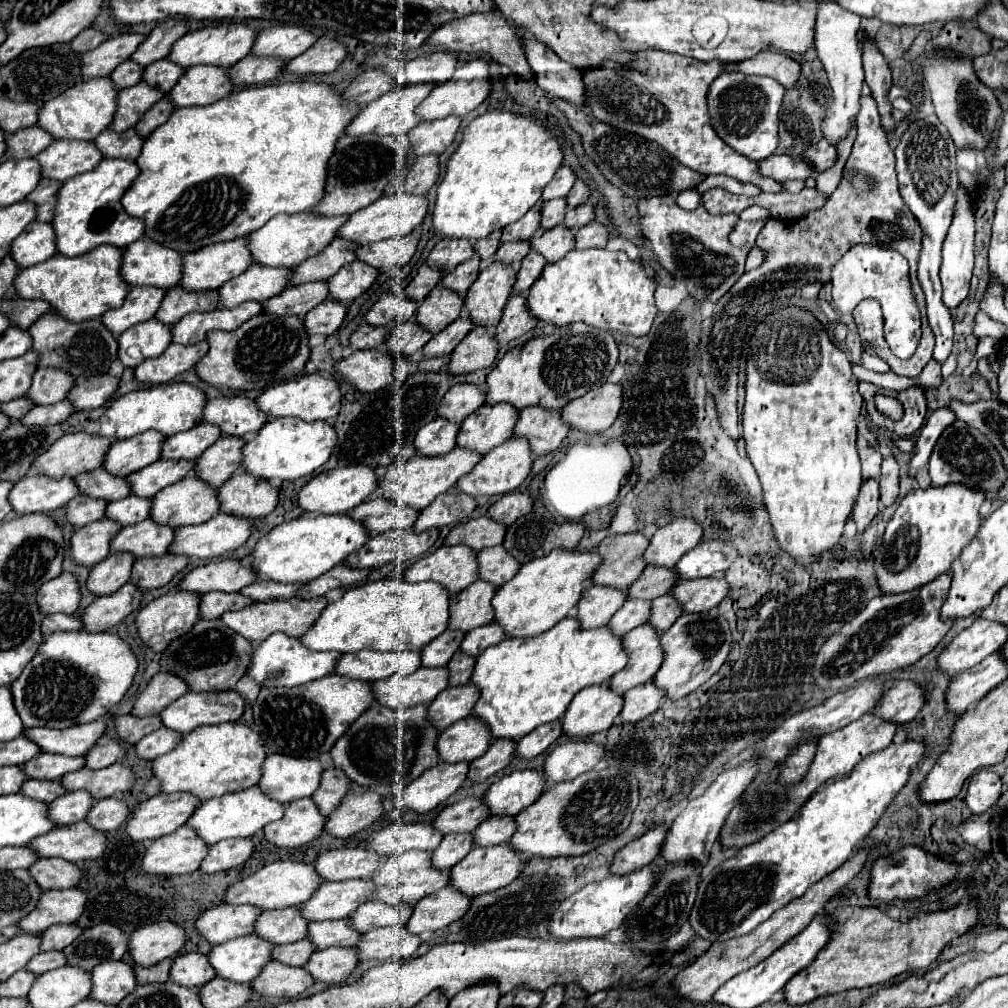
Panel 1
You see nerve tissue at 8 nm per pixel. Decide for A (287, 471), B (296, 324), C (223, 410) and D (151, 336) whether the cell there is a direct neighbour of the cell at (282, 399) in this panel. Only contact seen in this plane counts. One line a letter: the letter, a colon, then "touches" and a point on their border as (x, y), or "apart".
A: touches (302, 419)
B: touches (281, 382)
C: touches (261, 409)
D: apart

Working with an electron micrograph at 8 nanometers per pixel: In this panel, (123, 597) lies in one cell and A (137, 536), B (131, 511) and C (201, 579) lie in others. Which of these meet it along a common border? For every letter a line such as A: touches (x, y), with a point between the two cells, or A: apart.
A: apart
B: apart
C: apart

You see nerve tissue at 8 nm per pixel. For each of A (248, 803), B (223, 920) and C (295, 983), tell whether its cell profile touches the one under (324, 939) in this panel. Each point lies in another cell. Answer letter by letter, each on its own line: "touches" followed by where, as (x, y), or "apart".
A: apart
B: apart
C: apart

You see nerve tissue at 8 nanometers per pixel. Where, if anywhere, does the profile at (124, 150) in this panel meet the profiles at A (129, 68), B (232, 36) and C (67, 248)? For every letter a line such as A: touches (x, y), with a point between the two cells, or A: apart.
A: apart
B: apart
C: touches (120, 157)

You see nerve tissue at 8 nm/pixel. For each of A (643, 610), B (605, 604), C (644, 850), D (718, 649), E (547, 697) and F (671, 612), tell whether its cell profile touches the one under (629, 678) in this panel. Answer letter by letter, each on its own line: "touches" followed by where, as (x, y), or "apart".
A: touches (635, 627)
B: apart
C: apart
D: touches (663, 656)
E: touches (627, 662)
F: touches (654, 627)

